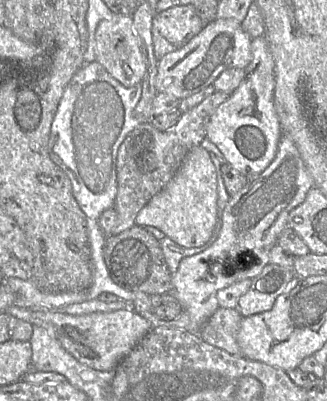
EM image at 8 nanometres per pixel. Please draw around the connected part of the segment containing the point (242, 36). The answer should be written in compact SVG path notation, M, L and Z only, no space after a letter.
M214 19L184 46L158 59L157 92L184 99L213 85L225 69L245 69L252 59L251 40L240 22L233 19Z

